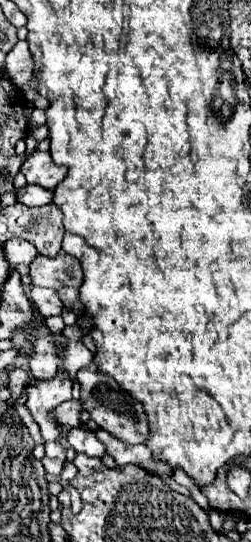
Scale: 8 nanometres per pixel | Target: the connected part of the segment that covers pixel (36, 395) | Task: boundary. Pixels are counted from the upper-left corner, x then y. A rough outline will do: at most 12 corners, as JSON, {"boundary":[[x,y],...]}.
{"boundary":[[62,373],[26,387],[28,409],[44,441],[62,433],[50,411],[72,397]]}

